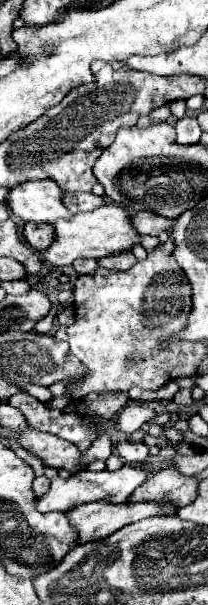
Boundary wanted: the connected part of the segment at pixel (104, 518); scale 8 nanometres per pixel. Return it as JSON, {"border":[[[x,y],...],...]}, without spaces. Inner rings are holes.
{"border":[[[104,500],[82,504],[66,512],[70,526],[76,530],[76,544],[104,540],[122,526],[152,516],[166,516],[166,512],[162,512],[158,504],[106,504]]]}

